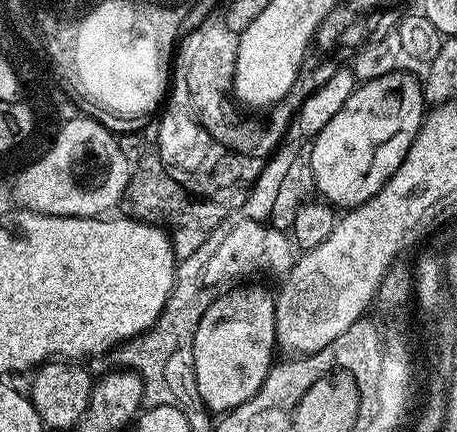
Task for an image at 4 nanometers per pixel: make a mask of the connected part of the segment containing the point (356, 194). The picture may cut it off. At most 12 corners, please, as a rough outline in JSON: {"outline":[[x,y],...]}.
{"outline":[[361,82],[313,138],[315,190],[372,199],[424,116],[424,85]]}

